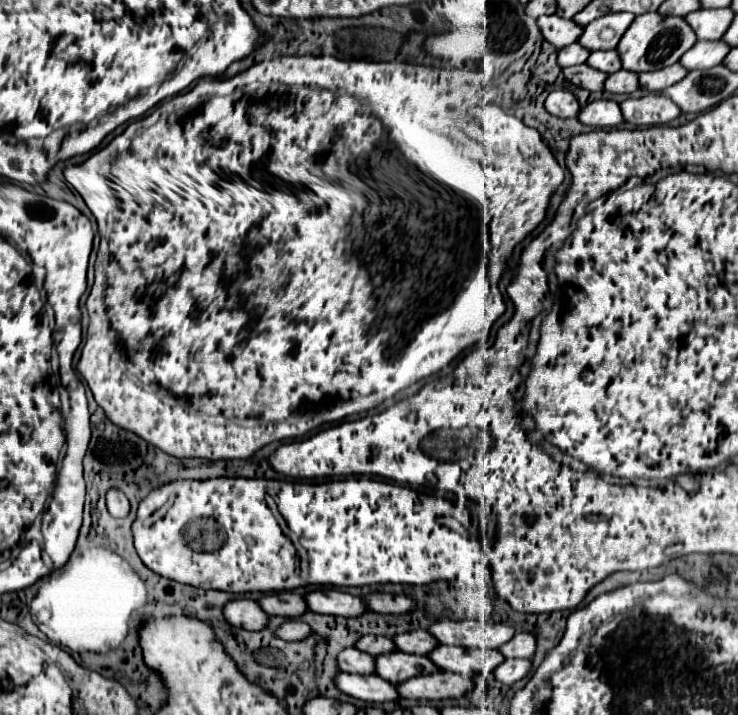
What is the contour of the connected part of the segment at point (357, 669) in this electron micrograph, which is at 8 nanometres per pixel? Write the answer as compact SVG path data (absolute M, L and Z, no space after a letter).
M344 648L338 656L338 670L350 672L350 674L374 674L374 656L364 654L356 648Z

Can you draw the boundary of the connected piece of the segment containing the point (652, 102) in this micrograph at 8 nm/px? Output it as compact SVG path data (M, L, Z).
M650 94L642 98L628 98L620 104L624 122L630 122L636 126L654 126L654 124L666 124L674 120L680 112L674 102L670 102L662 94Z

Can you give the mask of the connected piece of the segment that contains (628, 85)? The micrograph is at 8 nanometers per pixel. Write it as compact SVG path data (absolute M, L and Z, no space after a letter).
M626 70L610 74L604 82L604 90L612 94L632 94L636 88L638 88L638 74Z

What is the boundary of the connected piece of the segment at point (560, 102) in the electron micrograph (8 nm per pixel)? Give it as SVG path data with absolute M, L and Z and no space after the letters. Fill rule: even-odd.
M568 90L550 92L544 106L556 118L574 118L578 114L578 110L580 110L580 104L578 104L576 96L572 92L568 92Z

